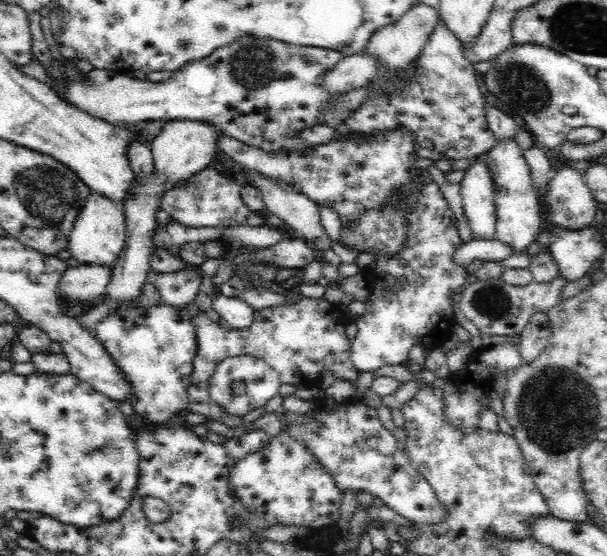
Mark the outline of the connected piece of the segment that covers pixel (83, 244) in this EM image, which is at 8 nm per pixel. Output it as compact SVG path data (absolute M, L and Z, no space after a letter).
M90 191L68 234L68 250L71 257L79 263L113 268L124 248L126 234L126 222L124 222L122 209L113 204L111 199Z

